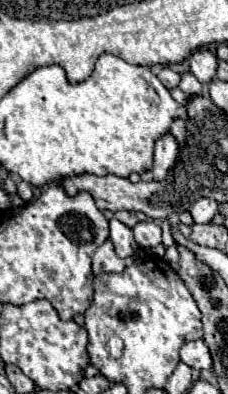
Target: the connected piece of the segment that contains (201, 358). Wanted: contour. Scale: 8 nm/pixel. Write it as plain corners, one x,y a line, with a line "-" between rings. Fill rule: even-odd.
203,339
199,341
189,341
181,347
181,361
187,363
189,367
201,371
201,369
211,369
211,355

